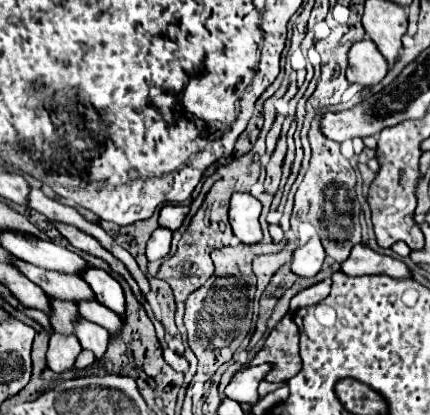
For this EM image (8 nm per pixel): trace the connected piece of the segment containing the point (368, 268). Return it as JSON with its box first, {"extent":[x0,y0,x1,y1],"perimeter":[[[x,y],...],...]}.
{"extent":[341,244,413,278],"perimeter":[[[357,244],[351,256],[341,264],[341,270],[349,276],[363,276],[363,274],[387,274],[391,278],[413,278],[411,270],[403,260],[377,254],[365,244]]]}

